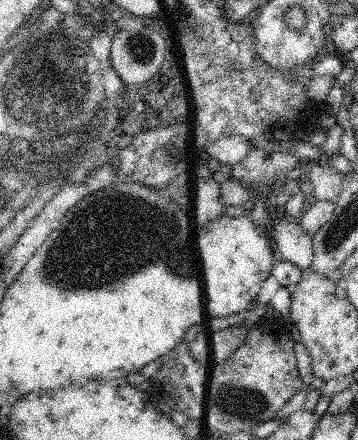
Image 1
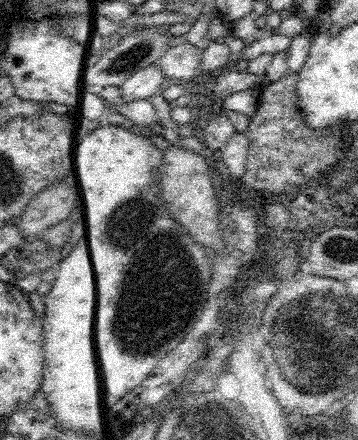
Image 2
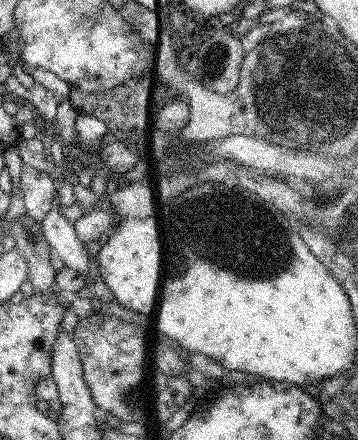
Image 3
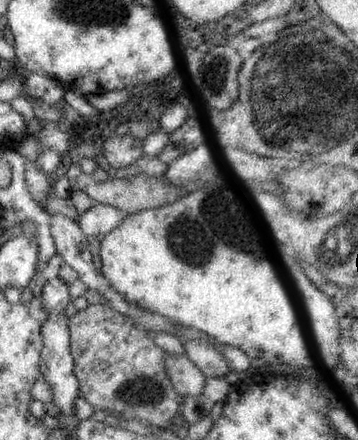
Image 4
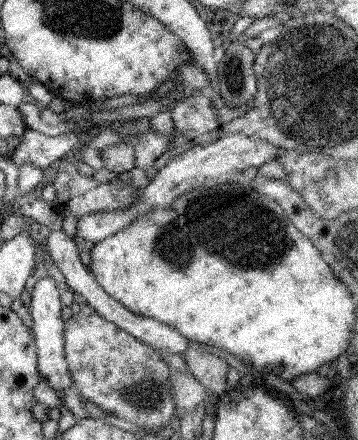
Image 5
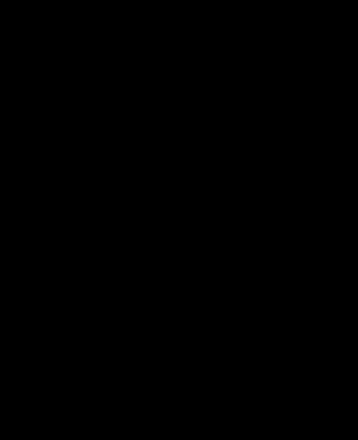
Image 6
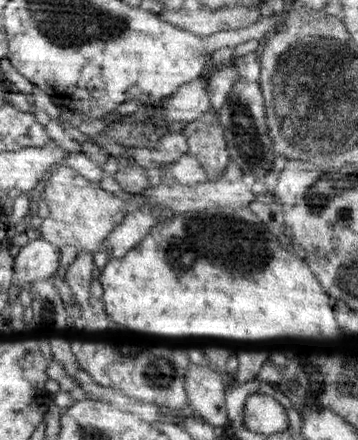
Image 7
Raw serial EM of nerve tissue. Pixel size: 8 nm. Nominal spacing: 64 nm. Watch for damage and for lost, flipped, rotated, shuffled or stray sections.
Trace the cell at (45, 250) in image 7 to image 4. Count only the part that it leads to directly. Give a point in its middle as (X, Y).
(16, 263)

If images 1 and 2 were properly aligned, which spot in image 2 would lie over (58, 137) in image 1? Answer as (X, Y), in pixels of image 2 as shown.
(266, 335)

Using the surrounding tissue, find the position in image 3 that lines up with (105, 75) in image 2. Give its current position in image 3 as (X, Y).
(39, 258)

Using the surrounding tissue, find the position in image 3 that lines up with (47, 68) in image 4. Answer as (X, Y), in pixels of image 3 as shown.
(50, 72)

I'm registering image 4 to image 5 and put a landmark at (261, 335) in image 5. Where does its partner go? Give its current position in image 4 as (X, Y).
(279, 324)

